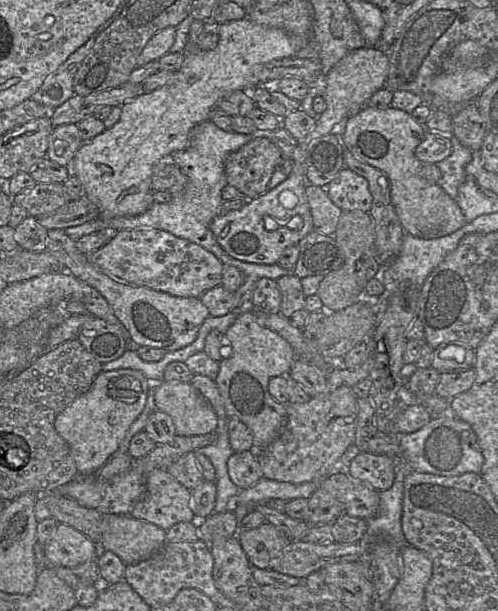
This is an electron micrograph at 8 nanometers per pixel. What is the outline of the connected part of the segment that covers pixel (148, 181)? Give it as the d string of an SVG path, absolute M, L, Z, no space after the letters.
M246 16L241 20L230 21L220 24L218 26L219 42L217 47L210 51L203 51L197 47L197 38L203 28L204 23L205 21L194 20L191 24L188 35L188 42L183 52L185 56L184 63L182 67L178 71L176 71L175 80L172 80L171 83L167 83L166 85L153 91L146 92L145 94L138 96L137 98L123 104L121 106L121 116L118 122L113 127L105 129L102 133L92 138L89 142L83 143L79 150L75 153L75 156L73 157L73 160L70 164L71 174L75 175L82 183L85 189L85 196L97 205L100 211L99 217L102 217L104 219L111 219L115 217L139 215L145 212L153 203L156 203L153 199L154 191L152 189L152 175L154 167L158 163L168 159L174 152L187 147L191 132L197 125L209 120L210 113L216 108L219 97L229 91L247 90L251 89L252 87L258 86L258 78L253 75L253 69L256 66L266 64L268 62L271 62L272 60L294 57L296 53L304 46L304 39L289 34L280 28L273 28L256 24Z

